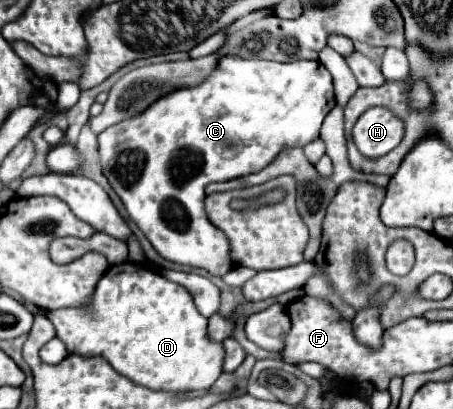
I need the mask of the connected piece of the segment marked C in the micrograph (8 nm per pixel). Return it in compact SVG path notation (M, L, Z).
M223 57L221 65L209 75L209 79L205 83L201 83L199 87L191 87L191 89L179 89L175 93L169 93L169 97L161 97L159 101L153 103L153 107L145 109L139 117L127 119L123 121L123 125L115 125L105 129L99 135L99 155L101 155L101 167L105 177L109 179L113 191L121 197L131 221L145 233L145 237L149 239L149 243L155 247L155 251L175 263L183 263L183 265L193 265L193 267L201 267L207 269L211 275L225 275L233 265L229 259L229 241L223 235L223 231L219 231L217 227L209 225L209 219L204 208L205 185L215 183L215 181L231 181L237 177L245 177L251 173L257 173L261 169L265 169L265 165L269 165L271 161L275 161L275 157L285 151L285 149L295 149L295 147L303 147L309 141L313 141L319 135L321 123L325 119L325 115L335 107L335 97L333 97L333 79L329 77L329 71L325 69L325 65L321 65L319 61L291 61L291 63L277 63L277 61L261 61L261 59L239 59L239 57Z

